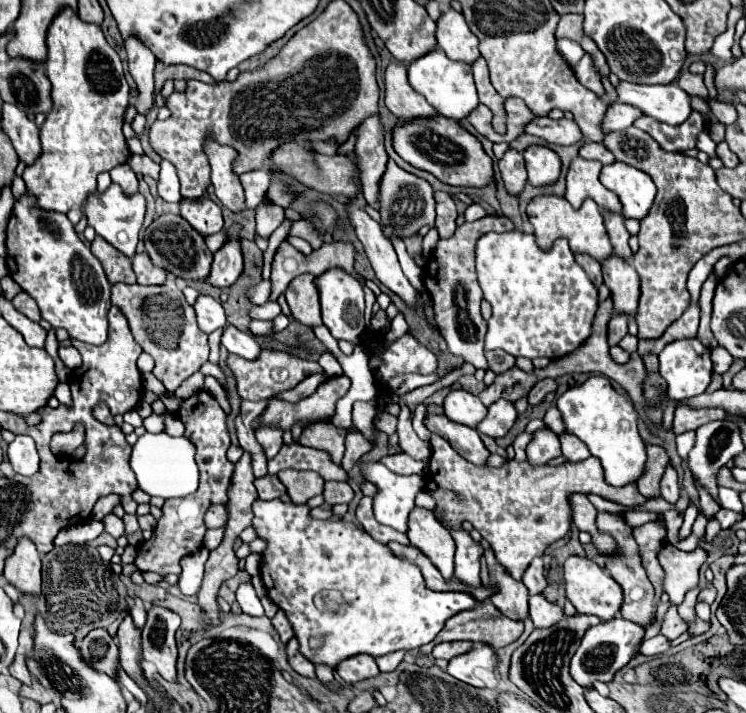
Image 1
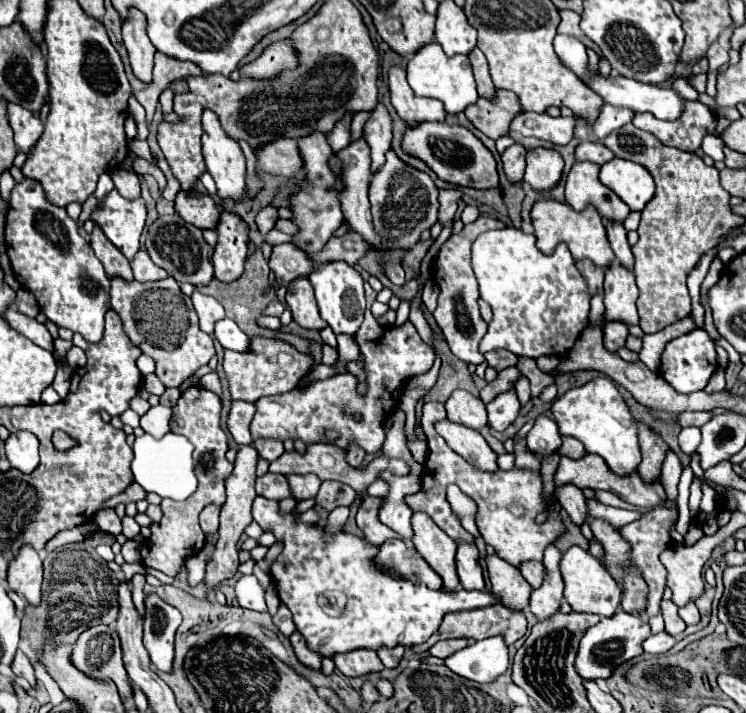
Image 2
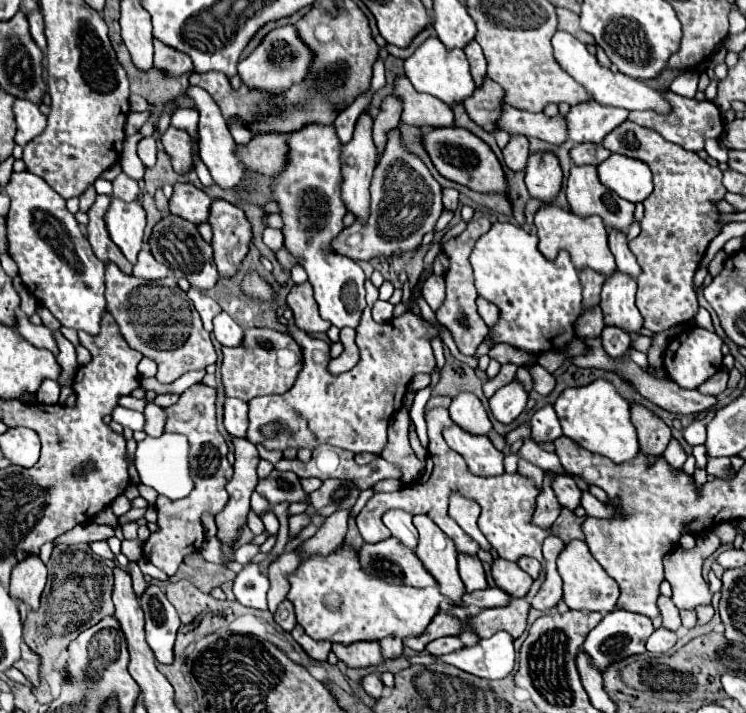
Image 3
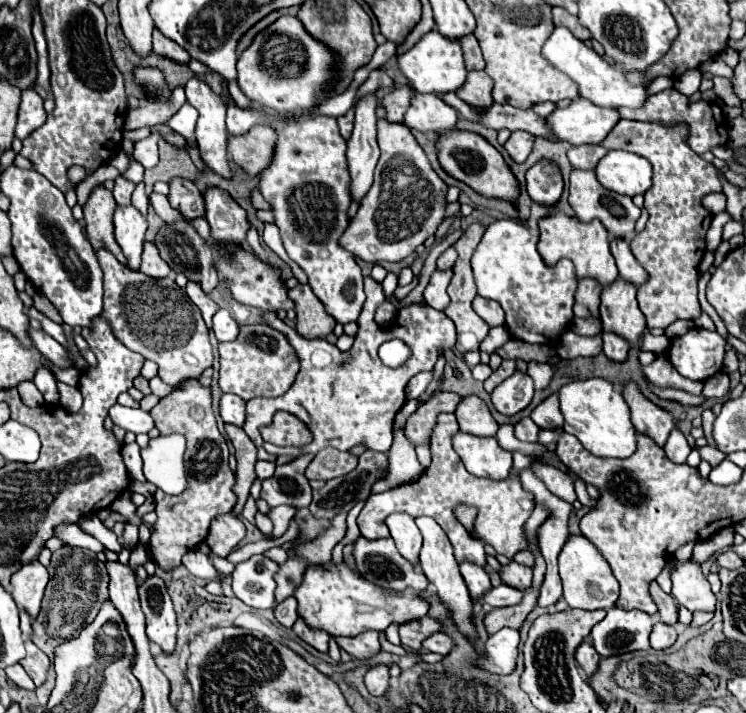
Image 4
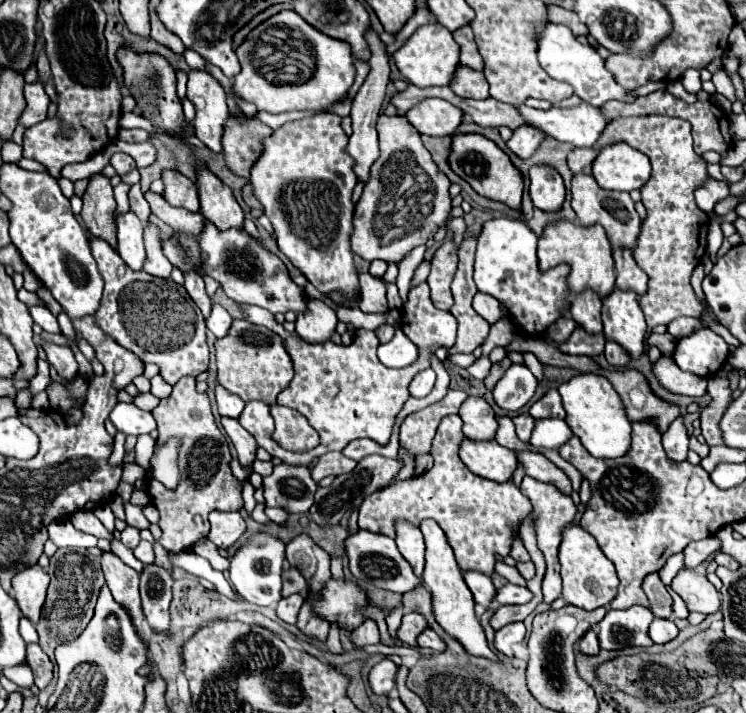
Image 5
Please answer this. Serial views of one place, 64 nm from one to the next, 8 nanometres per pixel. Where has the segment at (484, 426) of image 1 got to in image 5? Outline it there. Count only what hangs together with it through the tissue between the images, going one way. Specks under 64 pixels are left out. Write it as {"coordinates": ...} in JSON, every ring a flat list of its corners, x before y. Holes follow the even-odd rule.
{"coordinates":[[514,364,512,368,508,368,508,374,504,374,504,378,500,378,496,388,492,390,494,402,508,412,518,412,534,396,536,386,538,382,526,366]]}

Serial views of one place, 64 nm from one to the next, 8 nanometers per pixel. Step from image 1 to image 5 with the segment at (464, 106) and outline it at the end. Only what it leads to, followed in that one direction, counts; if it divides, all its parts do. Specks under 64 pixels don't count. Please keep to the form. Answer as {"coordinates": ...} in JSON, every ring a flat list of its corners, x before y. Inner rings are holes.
{"coordinates":[[426,24,420,26,408,42,394,52,394,62,400,70,400,74,418,88,430,88,430,86,450,86,454,80,454,74,460,66,460,46,454,42,452,34,448,30,440,28,440,24]]}

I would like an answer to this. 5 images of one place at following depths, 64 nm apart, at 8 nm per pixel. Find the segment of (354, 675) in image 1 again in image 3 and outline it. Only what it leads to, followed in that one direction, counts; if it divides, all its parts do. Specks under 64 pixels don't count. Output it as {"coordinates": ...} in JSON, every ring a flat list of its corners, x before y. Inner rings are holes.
{"coordinates":[[354,642,352,646,332,646,332,652,348,668,368,668,384,662,378,642]]}

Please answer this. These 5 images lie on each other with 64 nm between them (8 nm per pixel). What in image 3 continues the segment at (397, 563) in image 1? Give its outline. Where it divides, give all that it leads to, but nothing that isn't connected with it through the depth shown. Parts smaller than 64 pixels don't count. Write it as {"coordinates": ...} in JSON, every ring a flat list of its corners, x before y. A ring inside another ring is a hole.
{"coordinates":[[254,492,254,494,252,494,252,510,254,510,258,516,262,516,264,512,272,510,272,504,270,504,264,496,260,496,258,492],[342,542,328,556,312,554,304,556,294,574,288,576,290,590,286,598,294,604,296,620,304,632,314,640,328,640,332,644,354,644,360,640,378,642,386,636,412,638,422,636,432,618,442,606,476,606,476,608,496,608,504,606,512,598,496,588,466,592,456,604,444,598,438,588,412,588,404,584,390,584,378,576,366,574,358,560,358,550]]}

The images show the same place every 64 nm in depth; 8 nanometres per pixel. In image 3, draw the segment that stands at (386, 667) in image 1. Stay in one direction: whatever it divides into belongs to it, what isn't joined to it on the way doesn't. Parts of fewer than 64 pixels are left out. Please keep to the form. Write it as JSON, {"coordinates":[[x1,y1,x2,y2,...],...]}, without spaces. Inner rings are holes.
{"coordinates":[[384,638,380,642,380,648,382,648,382,656,390,660,390,658,400,658,402,656,404,644,402,644,400,638]]}

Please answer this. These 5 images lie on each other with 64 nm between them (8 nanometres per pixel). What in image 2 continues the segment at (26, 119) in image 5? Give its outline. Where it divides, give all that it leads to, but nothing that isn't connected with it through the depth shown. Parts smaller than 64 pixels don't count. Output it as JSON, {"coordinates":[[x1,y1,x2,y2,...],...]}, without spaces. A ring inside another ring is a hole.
{"coordinates":[[8,104,6,108,8,108,8,122,10,122,10,128,14,132,14,144,18,146,20,152,30,154,34,144,38,142,42,130,44,130,42,122,38,120,38,116,30,114,22,106]]}

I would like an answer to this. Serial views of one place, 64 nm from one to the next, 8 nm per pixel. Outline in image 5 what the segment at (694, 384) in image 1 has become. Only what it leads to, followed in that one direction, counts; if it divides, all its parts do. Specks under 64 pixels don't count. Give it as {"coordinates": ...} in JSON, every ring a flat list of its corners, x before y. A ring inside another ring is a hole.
{"coordinates":[[700,328,690,336,676,340,672,358,684,372,706,378,724,368,728,358,728,344,710,328]]}

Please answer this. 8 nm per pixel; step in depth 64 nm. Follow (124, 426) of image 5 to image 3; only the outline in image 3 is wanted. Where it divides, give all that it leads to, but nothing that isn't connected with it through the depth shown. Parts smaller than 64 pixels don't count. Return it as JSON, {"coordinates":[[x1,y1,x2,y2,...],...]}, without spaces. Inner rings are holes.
{"coordinates":[[118,406,116,412,112,412,112,418,122,424,122,426,128,426,132,430,142,430,144,426,144,416,142,412,134,412,134,410,128,410,128,408,122,408]]}

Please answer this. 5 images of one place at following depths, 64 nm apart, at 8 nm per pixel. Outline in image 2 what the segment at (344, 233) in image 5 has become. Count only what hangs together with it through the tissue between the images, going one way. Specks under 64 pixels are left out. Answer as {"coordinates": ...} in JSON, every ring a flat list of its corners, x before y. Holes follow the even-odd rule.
{"coordinates":[[310,134,308,138,300,138,298,146,300,146,300,154,304,158,308,180,306,182,300,180,300,192,296,196,292,196,294,222,300,226,300,232,294,236,294,240,296,240,294,246,298,246,302,252,314,254,314,252,322,250,322,246,328,242,328,238,340,228,344,216,340,210,338,192,332,190,334,174,328,166,328,158,332,158,334,154,326,142,326,136,324,134],[330,262,330,264,320,264,316,272,312,272,308,278,314,286,322,320,334,330,334,334,354,336,362,324,362,316,366,308,362,276,346,262]]}

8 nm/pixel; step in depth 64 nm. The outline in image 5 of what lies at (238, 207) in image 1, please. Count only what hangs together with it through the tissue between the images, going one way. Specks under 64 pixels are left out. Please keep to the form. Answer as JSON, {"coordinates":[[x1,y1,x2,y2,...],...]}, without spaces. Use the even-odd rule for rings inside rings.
{"coordinates":[[192,70,188,74,188,100,196,106,196,138,214,154,220,154,224,122,228,118,228,104,222,86,208,72]]}

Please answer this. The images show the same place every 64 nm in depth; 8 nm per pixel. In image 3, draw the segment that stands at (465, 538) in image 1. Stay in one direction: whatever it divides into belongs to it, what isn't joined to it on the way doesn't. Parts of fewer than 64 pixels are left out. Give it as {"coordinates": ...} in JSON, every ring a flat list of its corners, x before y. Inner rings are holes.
{"coordinates":[[460,552,458,554,458,570,460,570,460,578,466,586,466,592,474,592,474,590,484,590,486,584,486,574,482,568,482,562,478,560,478,556,470,556]]}

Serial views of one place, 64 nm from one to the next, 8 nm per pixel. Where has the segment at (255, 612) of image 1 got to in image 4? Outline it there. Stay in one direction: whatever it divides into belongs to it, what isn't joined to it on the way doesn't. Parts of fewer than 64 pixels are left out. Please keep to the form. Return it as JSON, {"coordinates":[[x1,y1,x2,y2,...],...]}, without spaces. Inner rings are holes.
{"coordinates":[[262,554,236,564,236,570,232,572,232,590,236,598,252,608,272,608,276,590,272,576,276,570,278,564]]}

